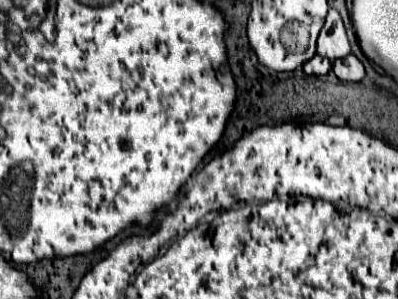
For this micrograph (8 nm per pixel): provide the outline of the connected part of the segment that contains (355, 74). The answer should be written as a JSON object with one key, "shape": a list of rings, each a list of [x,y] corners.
{"shape":[[[349,54],[345,58],[339,58],[333,64],[333,72],[343,82],[361,82],[365,78],[365,68],[353,54]]]}

